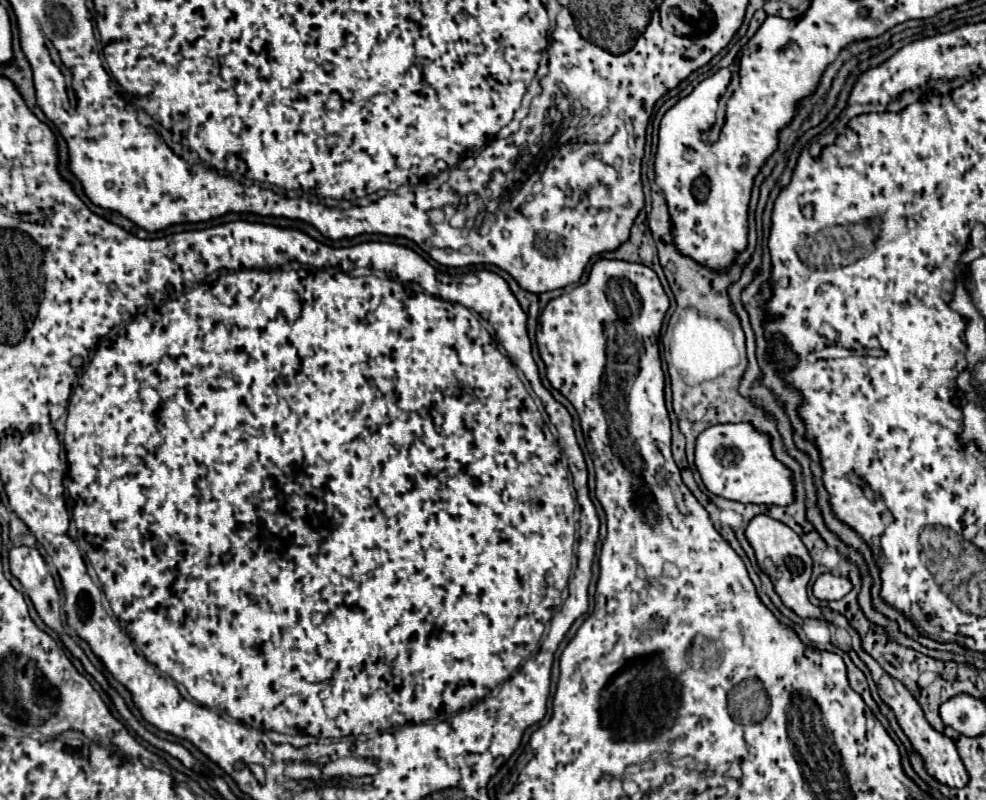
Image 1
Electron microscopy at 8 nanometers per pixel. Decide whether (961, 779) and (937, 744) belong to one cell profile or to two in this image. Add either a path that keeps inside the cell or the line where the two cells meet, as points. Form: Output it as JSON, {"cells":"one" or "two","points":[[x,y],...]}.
{"cells":"one","points":[[949,747]]}

